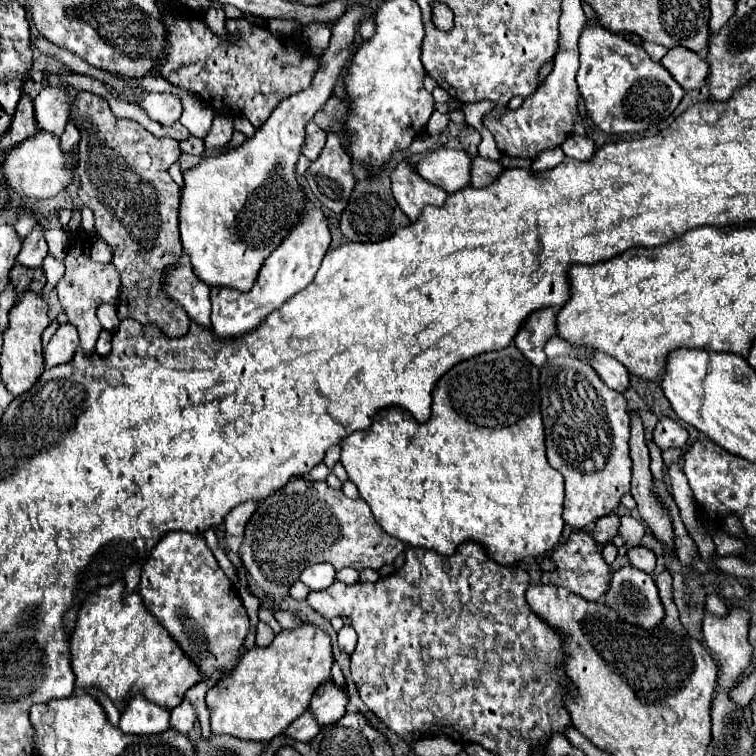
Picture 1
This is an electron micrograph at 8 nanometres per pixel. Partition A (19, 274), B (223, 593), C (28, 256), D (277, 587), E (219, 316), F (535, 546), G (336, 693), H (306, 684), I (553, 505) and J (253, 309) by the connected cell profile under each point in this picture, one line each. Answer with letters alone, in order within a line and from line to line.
A
B
C
D
E J
F I
G
H

